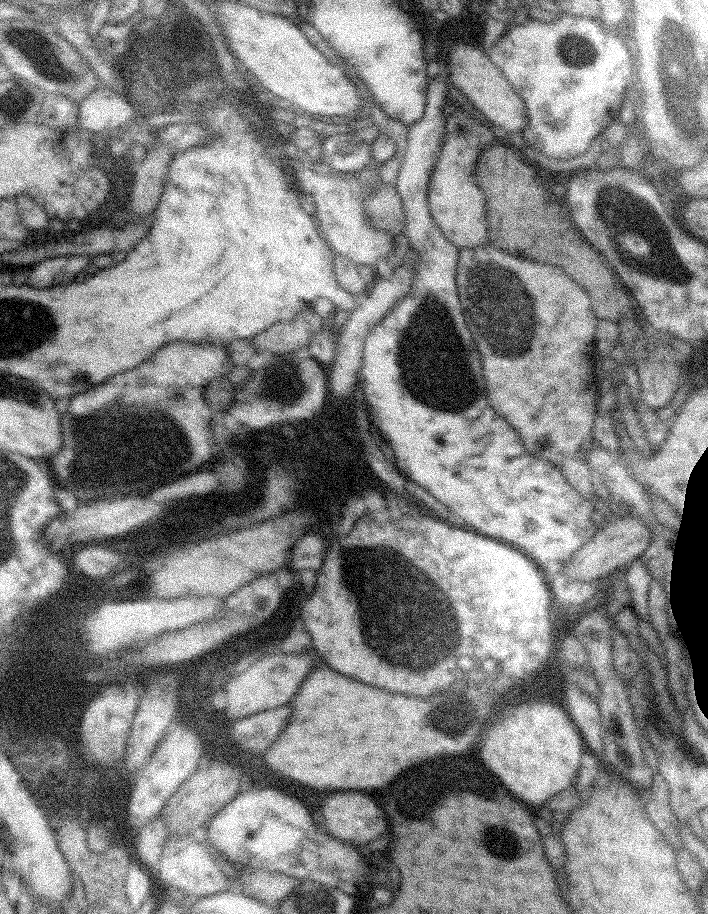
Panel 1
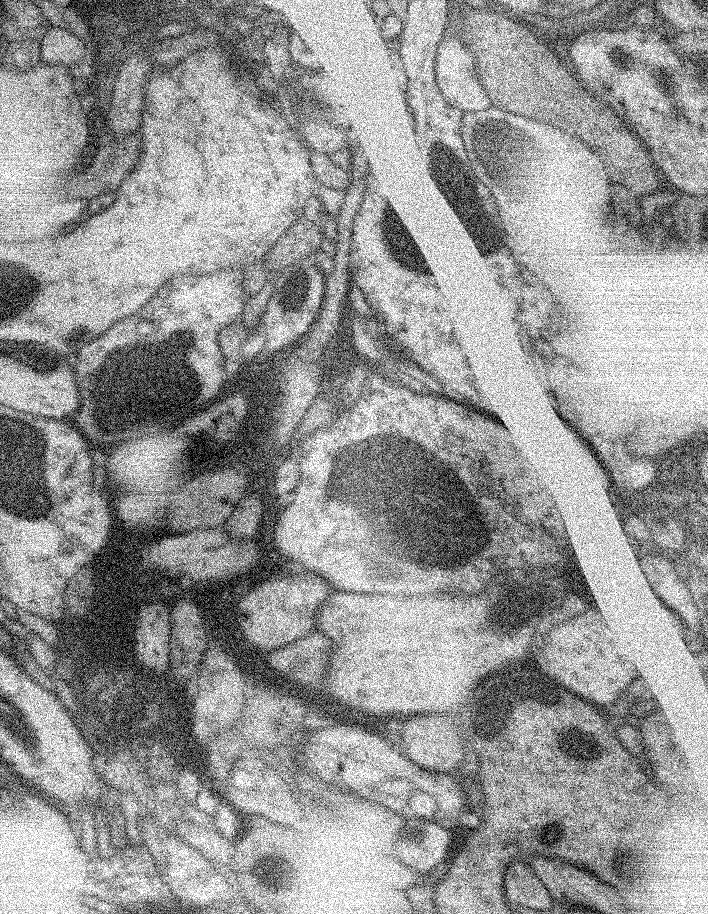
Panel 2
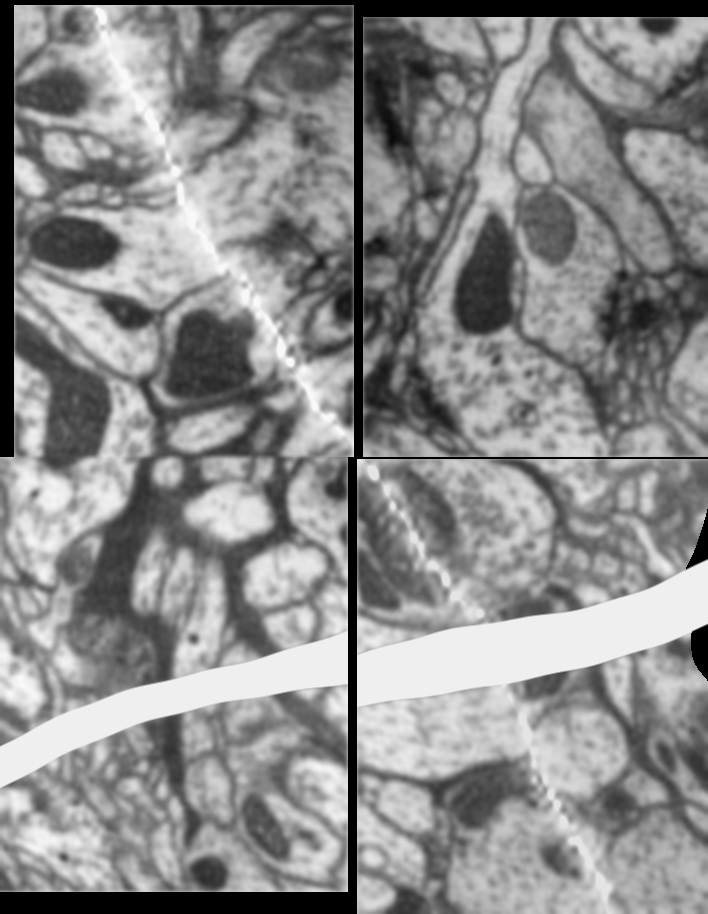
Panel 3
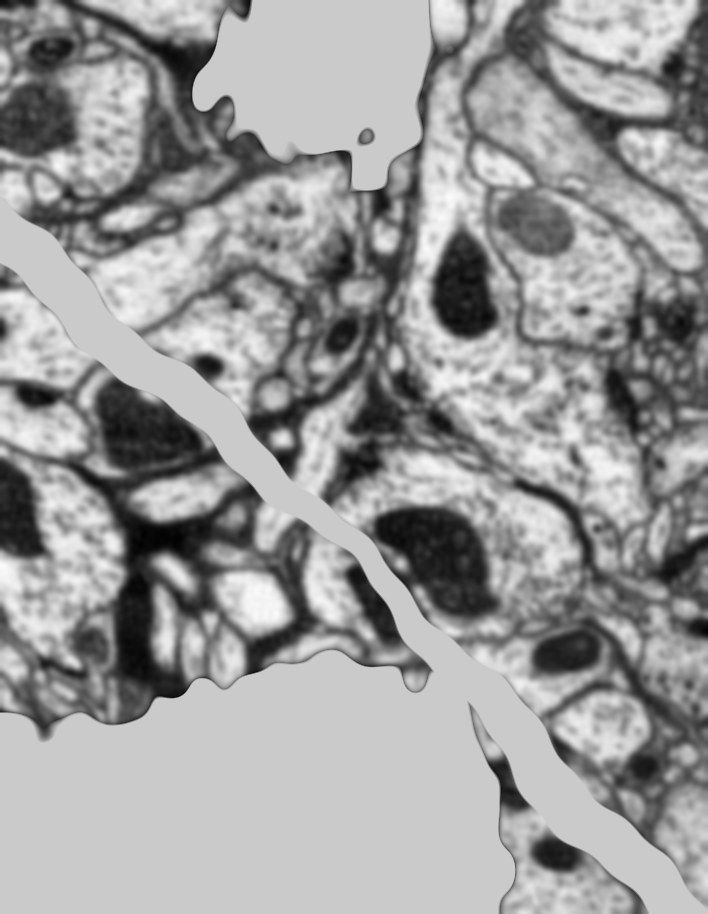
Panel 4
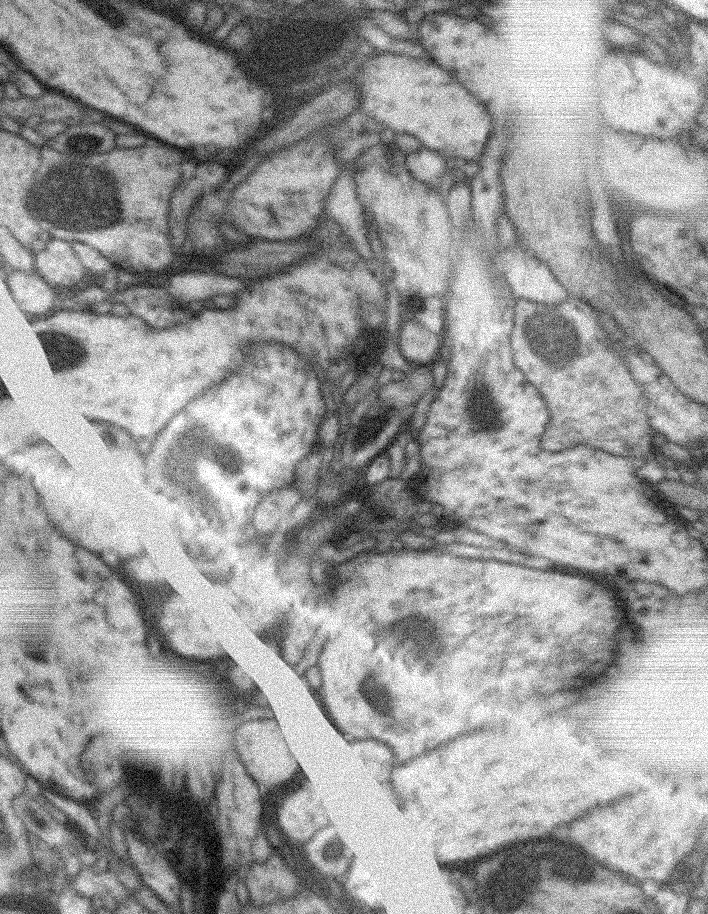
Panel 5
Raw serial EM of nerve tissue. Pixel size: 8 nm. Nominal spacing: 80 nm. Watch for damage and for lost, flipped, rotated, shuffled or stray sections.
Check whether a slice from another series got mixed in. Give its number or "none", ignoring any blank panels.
none

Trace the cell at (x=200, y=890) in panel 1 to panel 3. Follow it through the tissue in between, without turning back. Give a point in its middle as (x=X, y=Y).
(x=206, y=785)

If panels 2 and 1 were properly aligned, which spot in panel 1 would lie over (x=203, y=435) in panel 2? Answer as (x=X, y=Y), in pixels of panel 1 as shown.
(x=212, y=495)

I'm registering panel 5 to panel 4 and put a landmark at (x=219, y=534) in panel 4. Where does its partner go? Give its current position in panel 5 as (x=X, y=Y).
(x=229, y=676)

